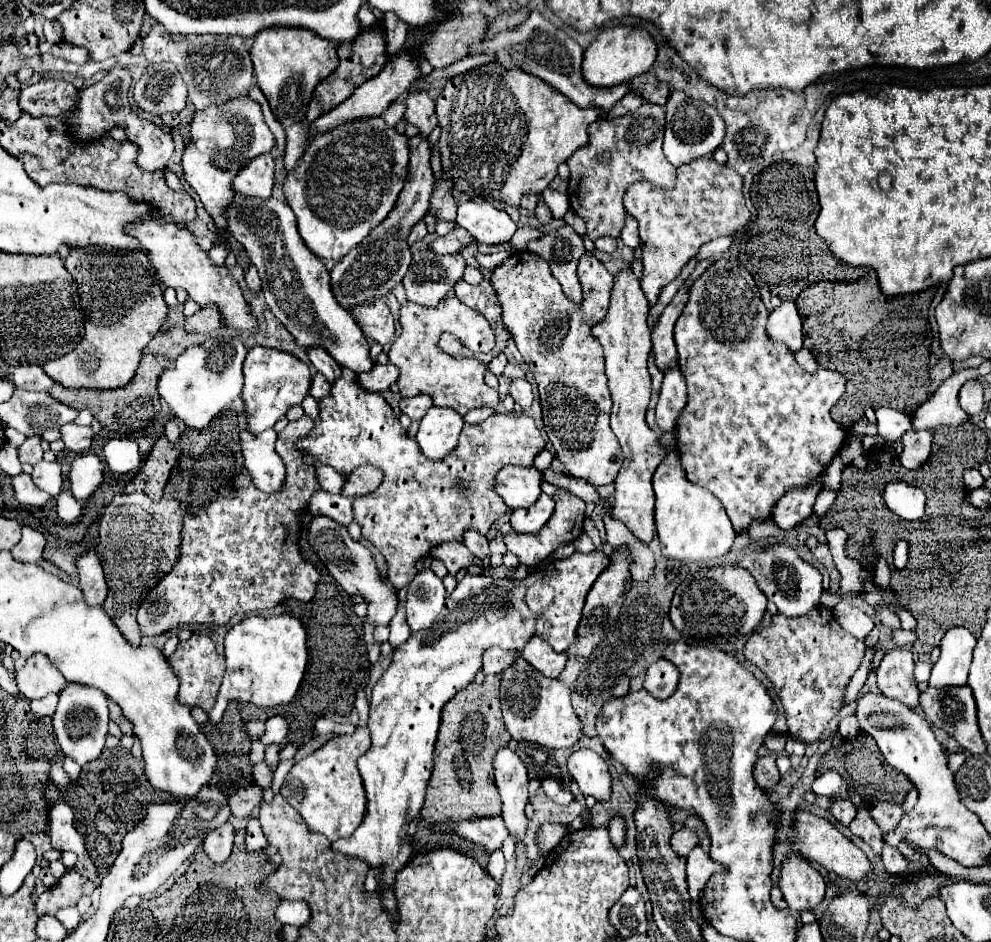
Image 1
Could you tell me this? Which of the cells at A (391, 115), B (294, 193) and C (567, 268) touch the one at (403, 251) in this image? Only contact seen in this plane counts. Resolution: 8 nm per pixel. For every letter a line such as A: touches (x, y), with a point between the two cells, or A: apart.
A: apart
B: touches (392, 207)
C: apart

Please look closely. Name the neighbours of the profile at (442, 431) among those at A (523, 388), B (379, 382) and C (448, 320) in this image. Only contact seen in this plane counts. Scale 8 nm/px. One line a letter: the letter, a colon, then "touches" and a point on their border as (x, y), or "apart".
A: apart
B: apart
C: touches (449, 408)

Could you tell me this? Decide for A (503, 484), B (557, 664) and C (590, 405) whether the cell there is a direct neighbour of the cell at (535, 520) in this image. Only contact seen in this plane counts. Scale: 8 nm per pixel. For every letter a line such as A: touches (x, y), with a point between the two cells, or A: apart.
A: touches (530, 505)
B: apart
C: apart

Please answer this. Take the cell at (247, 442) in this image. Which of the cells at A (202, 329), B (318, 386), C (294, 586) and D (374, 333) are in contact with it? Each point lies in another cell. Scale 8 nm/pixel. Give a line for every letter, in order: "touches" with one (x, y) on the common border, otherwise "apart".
A: apart
B: apart
C: touches (284, 470)
D: apart

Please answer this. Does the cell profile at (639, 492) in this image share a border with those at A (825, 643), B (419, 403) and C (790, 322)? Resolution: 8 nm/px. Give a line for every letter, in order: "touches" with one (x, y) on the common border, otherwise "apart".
A: apart
B: apart
C: apart

